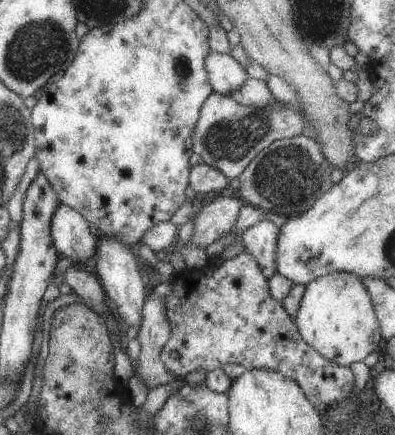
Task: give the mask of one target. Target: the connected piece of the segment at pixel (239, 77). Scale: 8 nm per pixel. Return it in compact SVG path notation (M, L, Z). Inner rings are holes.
M211 51L205 60L206 72L214 92L230 96L250 76L228 53Z

